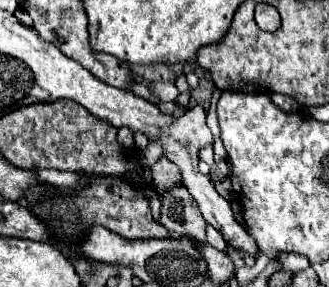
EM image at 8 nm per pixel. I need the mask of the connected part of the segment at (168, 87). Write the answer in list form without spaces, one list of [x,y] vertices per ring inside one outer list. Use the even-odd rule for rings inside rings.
[[[149,82],[147,86],[161,102],[175,102],[175,98],[179,96],[179,90],[175,88],[173,82]]]

